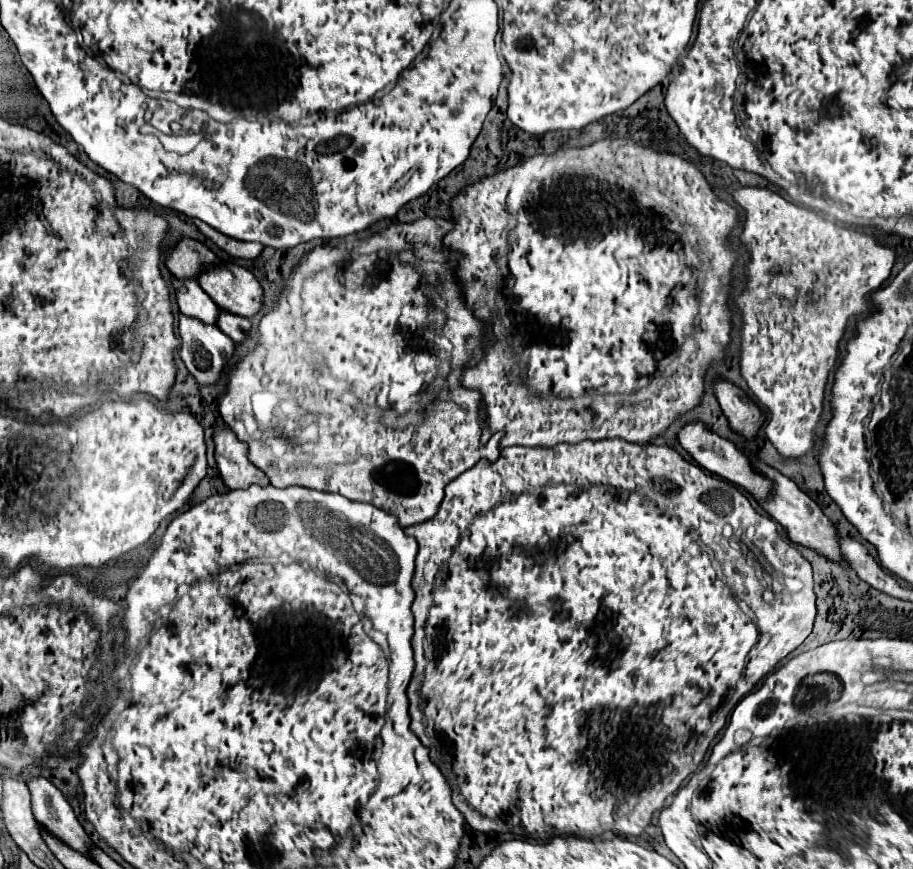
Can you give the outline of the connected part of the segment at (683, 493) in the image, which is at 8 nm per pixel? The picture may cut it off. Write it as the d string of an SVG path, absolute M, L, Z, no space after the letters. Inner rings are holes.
M585 440L585 442L581 442L581 444L559 444L559 446L553 446L553 448L527 448L527 446L511 446L511 448L505 448L505 450L503 450L503 452L501 452L501 456L499 456L499 460L497 460L497 462L493 462L493 464L491 464L491 462L485 462L485 460L481 460L481 462L477 462L477 464L475 464L475 466L473 466L473 468L471 468L471 470L467 470L467 472L463 472L463 474L461 474L461 476L459 476L459 478L457 478L457 480L453 480L453 484L449 484L449 488L445 488L445 498L443 498L443 502L441 502L441 508L439 508L439 512L437 512L437 516L433 516L433 518L431 518L431 520L427 520L427 522L421 522L421 524L415 524L415 526L409 526L409 528L405 528L405 534L409 534L409 536L413 536L413 538L415 538L415 540L417 540L417 542L419 542L419 554L417 554L417 566L415 566L415 576L413 576L413 588L415 588L415 592L417 592L417 594L419 594L419 596L417 596L417 598L415 598L415 602L413 602L413 603L412 603L412 606L411 606L411 611L412 611L412 613L413 613L413 616L414 616L414 625L413 625L413 628L414 628L414 634L413 634L413 636L412 636L412 640L411 640L411 644L412 644L412 648L413 648L413 640L425 640L425 650L427 650L427 660L429 660L429 662L427 662L427 668L425 668L425 680L423 680L423 694L425 694L425 700L427 700L427 704L425 704L425 720L427 720L427 732L433 732L433 728L439 728L439 730L437 730L437 732L439 732L439 734L441 734L441 736L435 736L435 738L433 738L433 742L435 742L435 746L439 746L439 750L447 750L447 752L449 752L449 754L451 754L451 758L453 758L453 764L451 764L451 770L453 770L453 774L455 774L455 784L453 784L453 786L455 786L455 788L457 788L457 796L461 796L461 800L465 800L465 804L469 804L469 808L473 808L473 810L477 810L477 812L481 812L481 814L483 814L483 816L487 816L487 818L489 818L489 820L493 820L493 822L495 822L495 824L497 824L497 834L503 834L503 832L515 832L515 834L519 834L519 836L535 836L535 840L547 840L547 838L555 838L555 836L581 836L581 838L597 838L597 836L601 836L601 834L603 834L603 832L605 832L605 830L613 830L613 832L615 832L615 830L617 830L617 828L615 828L615 822L617 822L617 824L619 824L619 820L623 820L623 822L625 822L625 816L631 816L631 812L633 812L633 810L637 810L637 818L651 818L651 816L653 816L653 812L657 812L657 810L661 810L661 808L663 808L663 806L665 806L665 800L667 800L667 798L665 798L665 784L661 784L661 780L665 780L665 778L667 778L667 776L669 776L669 780L677 780L677 776L685 776L685 778L687 778L687 776L689 776L689 774L693 774L693 772L697 772L697 768L699 768L699 764L701 764L701 760L703 760L703 756L705 756L705 752L707 752L707 748L709 748L709 742L711 742L711 740L713 740L713 738L715 738L715 736L717 736L717 734L719 734L719 730L721 730L721 728L723 728L723 726L725 726L725 716L727 716L727 714L729 714L729 712L731 712L731 706L733 706L733 702L731 702L731 696L733 696L733 692L735 692L735 686L737 686L737 682L739 682L739 678L741 678L741 674L743 674L743 670L745 670L745 682L743 682L743 684L745 684L745 686L747 686L747 688L755 688L755 684L757 684L757 682L759 682L759 680L761 680L761 678L763 678L763 676L767 676L767 674L769 674L769 672L771 672L771 670L773 670L773 668L775 668L775 666L777 666L777 664L779 664L779 662L781 662L781 660L783 660L783 658L785 658L785 656L789 656L789 654L791 654L791 652L793 652L793 650L795 650L795 648L797 648L797 646L799 646L799 644L803 644L803 642L805 642L805 638L807 638L807 636L809 636L809 634L811 634L811 628L813 628L813 620L815 620L815 618L816 618L816 614L817 614L817 607L816 607L816 595L815 595L815 592L814 592L814 579L813 579L813 576L811 576L811 564L809 564L809 562L807 562L807 560L805 560L805 558L803 558L803 556L801 556L801 554L799 554L799 550L797 550L797 548L795 548L795 546L791 546L791 544L789 544L789 542L785 542L785 540L783 540L783 538L781 538L781 536L779 536L779 532L777 532L777 524L775 524L775 522L773 522L773 520L771 520L771 518L767 518L767 516L761 516L761 514L757 514L757 512L755 512L755 508L753 508L753 506L751 506L751 502L749 502L749 500L747 500L747 498L745 498L745 496L743 496L743 494L741 494L741 492L739 492L739 490L737 490L737 488L735 488L735 486L733 486L733 484L729 484L729 482L727 482L727 480L723 480L723 478L719 478L719 476L715 476L715 474L709 474L709 472L707 472L707 470L703 470L703 468L701 468L701 466L697 466L697 464L691 464L691 462L687 462L687 460L685 460L685 458L681 458L681 454L679 454L679 452L675 452L675 450L673 450L673 448L669 448L669 446L655 446L655 444L649 444L649 446L641 446L641 444L631 444L631 442L621 442L621 440ZM445 560L449 560L449 570L441 570L441 572L439 572L439 574L437 574L437 570L439 570L439 568L441 568L441 564L443 564L443 562L445 562ZM757 576L764 576L764 577L765 577L765 578L766 578L766 581L767 581L767 583L768 583L768 584L769 584L769 585L770 585L770 587L771 587L771 589L770 589L770 590L771 590L771 591L772 591L772 592L774 592L774 594L775 594L775 598L773 598L773 600L772 600L772 602L765 602L765 601L763 601L763 599L762 599L762 593L760 593L760 592L762 592L762 590L764 590L764 588L763 588L763 587L762 587L762 586L761 586L761 585L760 585L760 581L759 581L759 579L758 579L758 577L757 577ZM523 784L547 784L547 786L553 786L553 790L555 790L555 792L553 792L553 794L555 794L555 800L553 800L553 808L549 808L549 812L547 812L547 810L545 810L545 812L535 812L535 822L533 822L533 820L529 820L529 822L531 822L531 826L525 826L525 824L523 824L523 820L521 820L521 806L519 806L519 802L517 802L517 792L519 792L519 786L523 786ZM639 802L645 802L645 808L637 808L637 804L639 804ZM565 814L573 814L573 820L563 820L563 816L565 816Z

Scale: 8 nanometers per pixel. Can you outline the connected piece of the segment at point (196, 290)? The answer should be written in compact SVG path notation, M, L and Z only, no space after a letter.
M173 280L173 286L183 316L197 318L203 324L217 324L217 312L221 312L221 308L203 292L195 280Z

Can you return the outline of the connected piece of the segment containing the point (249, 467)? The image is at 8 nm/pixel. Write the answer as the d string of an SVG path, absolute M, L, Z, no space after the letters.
M229 428L215 432L215 460L223 482L231 490L249 488L251 484L269 486L269 478L249 462L247 444Z

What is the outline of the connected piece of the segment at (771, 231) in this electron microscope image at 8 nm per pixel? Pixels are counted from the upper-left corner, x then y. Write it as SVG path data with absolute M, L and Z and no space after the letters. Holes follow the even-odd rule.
M739 188L733 190L735 202L745 210L745 230L741 242L751 252L747 274L755 284L761 284L761 304L753 312L745 312L743 326L743 374L751 392L771 412L771 420L765 426L767 438L787 458L797 458L813 448L813 430L821 418L823 390L829 370L835 366L837 346L843 338L845 322L863 314L869 304L867 296L889 278L895 254L893 250L879 246L869 234L855 232L853 228L837 226L835 222L815 214L809 208L787 202L779 194L767 188ZM773 266L781 266L783 274L769 274Z

